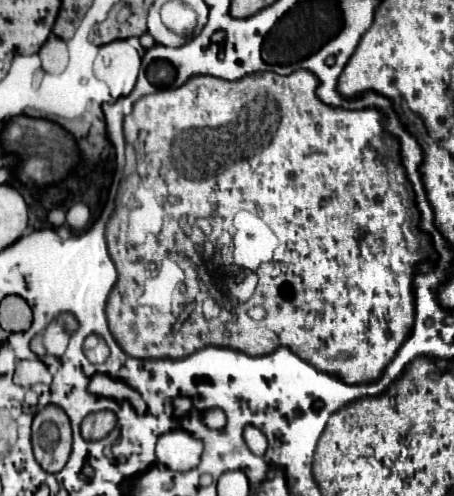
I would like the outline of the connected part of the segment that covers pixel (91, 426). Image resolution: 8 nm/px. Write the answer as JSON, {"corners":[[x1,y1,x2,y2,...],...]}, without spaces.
{"corners":[[110,410,92,412,82,420,82,438,84,440,102,440,116,426,116,416]]}

